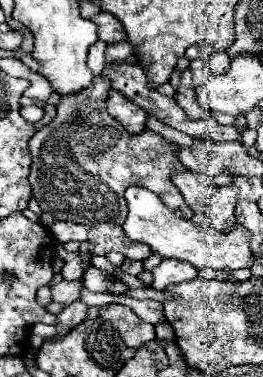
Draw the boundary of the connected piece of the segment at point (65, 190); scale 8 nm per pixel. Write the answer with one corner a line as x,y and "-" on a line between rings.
97,75
89,87
59,97
55,119
29,141
33,155
29,183
43,211
59,221
85,223
89,227
89,241
95,243
91,253
107,255
109,251
119,251
129,259
142,261
149,256
150,247
130,241
121,229
127,215
125,189
129,185
141,185
159,193
161,201
179,217
191,219
193,209
171,183
171,173
183,167
175,155
177,147
148,128
138,135
127,133
107,112
107,95
111,89
111,81

